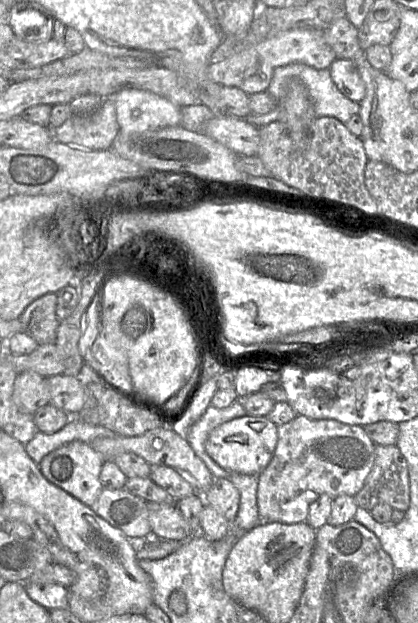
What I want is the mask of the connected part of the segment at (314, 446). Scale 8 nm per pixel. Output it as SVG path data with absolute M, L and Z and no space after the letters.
M297 415L279 425L278 440L269 464L258 474L257 505L262 522L286 524L307 521L309 507L321 494L333 499L339 495L355 496L364 486L375 461L376 444L361 425L348 425L335 419L310 419Z

